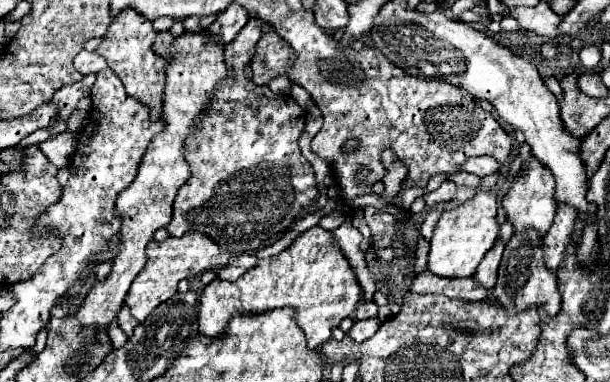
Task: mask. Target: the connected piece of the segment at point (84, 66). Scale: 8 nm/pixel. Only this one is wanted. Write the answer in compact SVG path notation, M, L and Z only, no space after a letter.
M81 50L77 56L75 56L75 70L81 72L81 74L97 74L101 70L107 68L107 62L103 56L99 56L97 52L87 52L87 50Z

